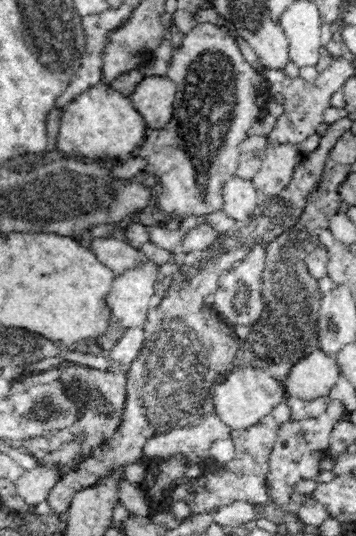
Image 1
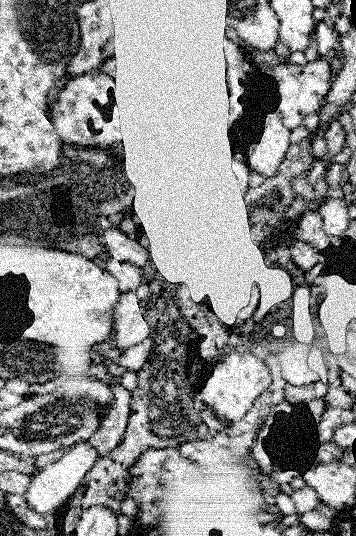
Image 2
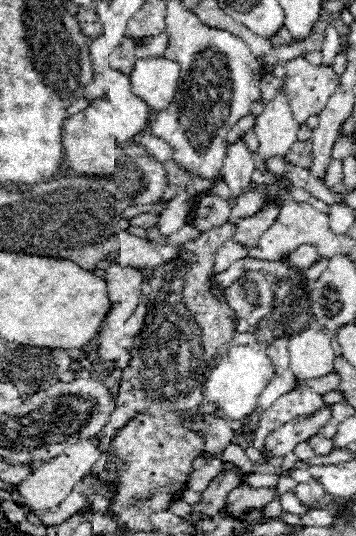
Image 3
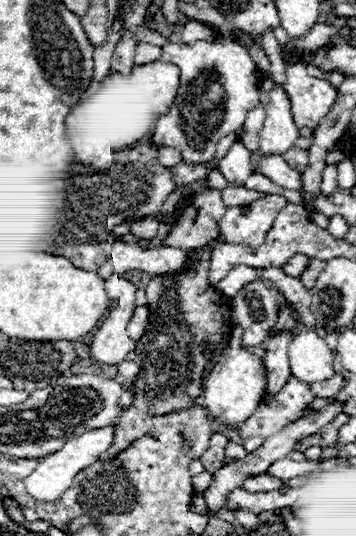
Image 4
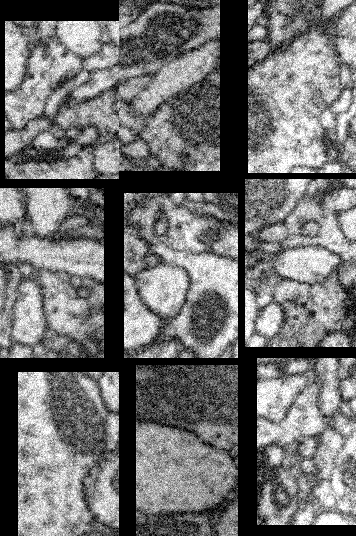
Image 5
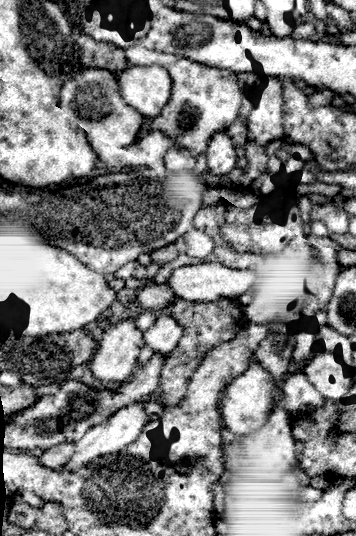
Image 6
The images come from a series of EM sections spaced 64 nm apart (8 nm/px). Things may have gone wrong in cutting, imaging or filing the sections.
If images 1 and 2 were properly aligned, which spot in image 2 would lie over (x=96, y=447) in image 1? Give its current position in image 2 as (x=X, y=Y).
(x=104, y=460)

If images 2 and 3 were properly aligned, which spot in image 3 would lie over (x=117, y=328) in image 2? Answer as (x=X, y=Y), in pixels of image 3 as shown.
(x=110, y=332)

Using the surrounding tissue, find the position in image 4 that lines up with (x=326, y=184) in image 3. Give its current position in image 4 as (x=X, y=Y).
(x=325, y=189)

